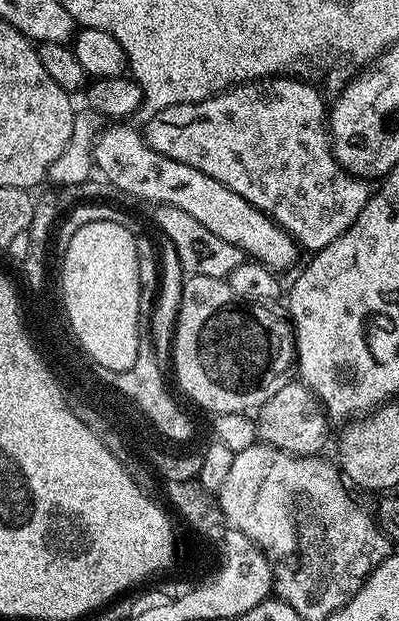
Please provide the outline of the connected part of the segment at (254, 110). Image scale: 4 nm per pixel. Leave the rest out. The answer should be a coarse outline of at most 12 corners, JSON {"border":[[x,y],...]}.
{"border":[[291,75],[148,116],[147,146],[225,183],[300,250],[371,198],[328,102]]}

